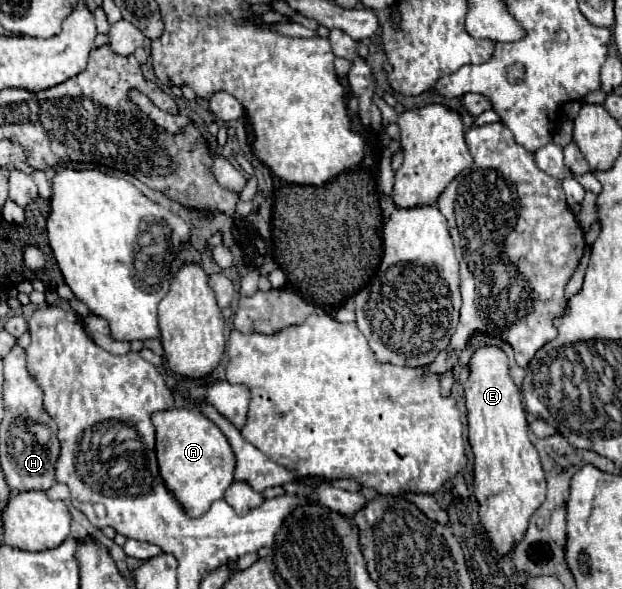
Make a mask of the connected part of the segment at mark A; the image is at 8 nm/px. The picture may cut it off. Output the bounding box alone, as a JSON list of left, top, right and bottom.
[151,409,235,517]

